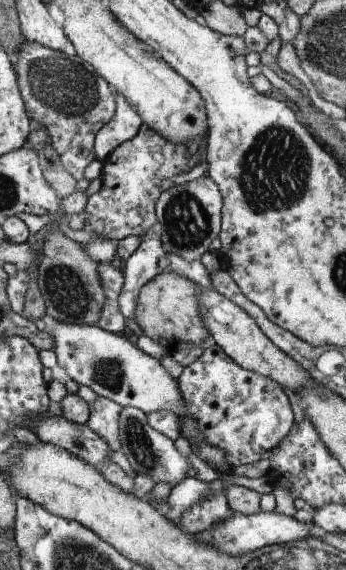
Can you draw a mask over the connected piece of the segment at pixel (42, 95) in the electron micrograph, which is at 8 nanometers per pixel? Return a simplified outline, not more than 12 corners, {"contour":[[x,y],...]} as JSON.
{"contour":[[18,51],[30,118],[78,181],[118,94],[78,55]]}

